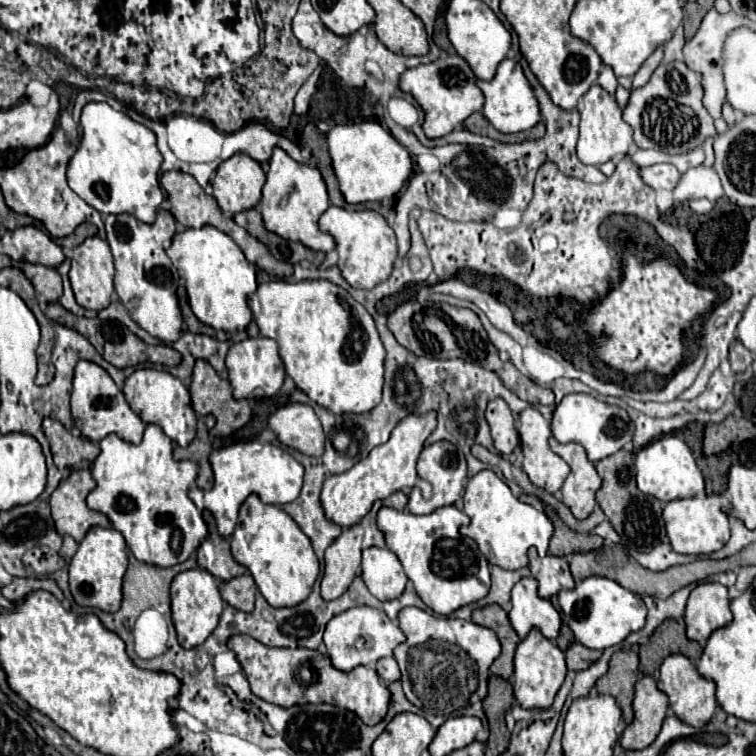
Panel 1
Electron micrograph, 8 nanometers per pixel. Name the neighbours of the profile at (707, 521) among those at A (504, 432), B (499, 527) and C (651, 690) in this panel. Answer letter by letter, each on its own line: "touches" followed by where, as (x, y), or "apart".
A: apart
B: apart
C: apart

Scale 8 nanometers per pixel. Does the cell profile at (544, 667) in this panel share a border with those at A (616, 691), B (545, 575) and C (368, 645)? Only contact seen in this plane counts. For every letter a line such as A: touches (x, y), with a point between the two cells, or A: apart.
A: apart
B: apart
C: apart

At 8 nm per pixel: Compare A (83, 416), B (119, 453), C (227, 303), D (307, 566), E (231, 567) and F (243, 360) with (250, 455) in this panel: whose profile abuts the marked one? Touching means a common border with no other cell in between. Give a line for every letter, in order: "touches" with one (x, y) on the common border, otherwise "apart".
A: apart
B: touches (192, 500)
C: apart
D: touches (241, 505)
E: touches (217, 529)
F: apart

